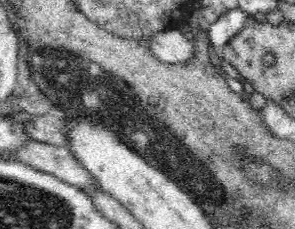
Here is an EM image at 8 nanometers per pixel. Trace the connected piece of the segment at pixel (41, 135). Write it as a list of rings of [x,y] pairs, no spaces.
[[[46,113],[47,115],[39,116],[34,120],[24,124],[26,126],[26,134],[34,141],[42,141],[50,143],[56,147],[68,147],[68,126],[62,115],[56,113]]]

